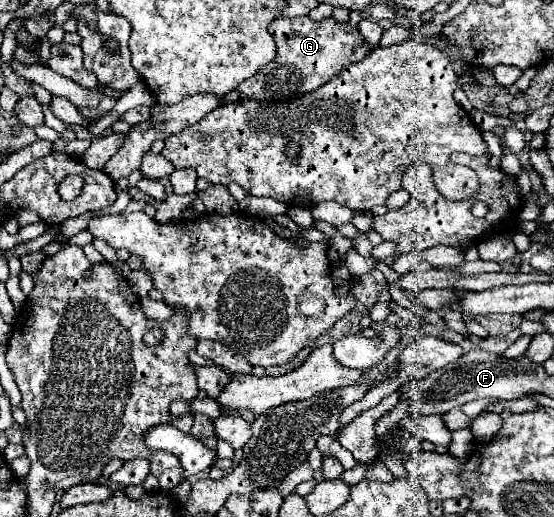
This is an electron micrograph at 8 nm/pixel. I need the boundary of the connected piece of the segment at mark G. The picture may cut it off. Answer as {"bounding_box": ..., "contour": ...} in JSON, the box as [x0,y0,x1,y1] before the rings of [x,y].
{"bounding_box":[238,17,372,101],"contour":[[[278,17],[270,23],[268,31],[276,41],[278,55],[254,77],[240,83],[238,91],[242,97],[256,97],[260,101],[284,101],[300,97],[322,87],[348,63],[360,61],[372,51],[366,39],[360,35],[358,27],[352,27],[350,23],[336,23],[332,17],[324,21],[312,21],[310,17]]]}

